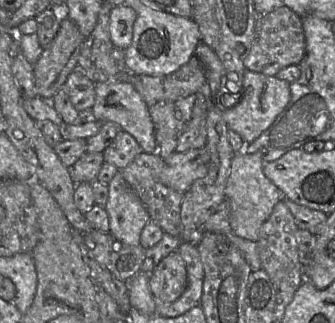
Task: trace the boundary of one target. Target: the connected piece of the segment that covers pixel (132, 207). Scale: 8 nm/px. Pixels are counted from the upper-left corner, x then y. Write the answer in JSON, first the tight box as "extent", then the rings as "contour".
{"extent":[104,172,150,245],"contour":[[[119,172],[114,176],[107,187],[108,200],[104,209],[109,217],[109,233],[116,240],[126,245],[140,245],[141,232],[150,221],[147,209]]]}

